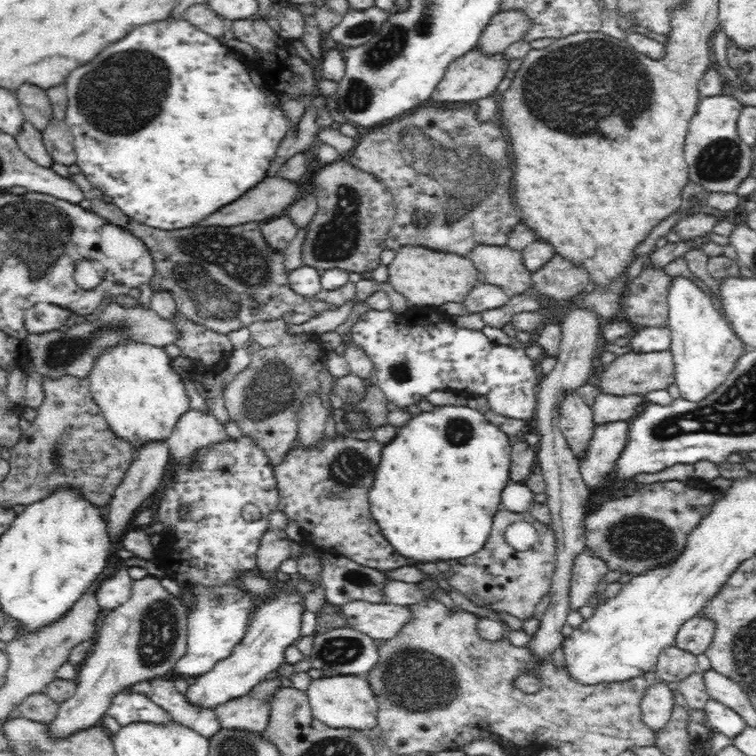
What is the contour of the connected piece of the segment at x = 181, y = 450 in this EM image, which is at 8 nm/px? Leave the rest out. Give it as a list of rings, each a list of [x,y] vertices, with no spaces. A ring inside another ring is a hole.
[[[189,408],[180,418],[166,441],[174,463],[192,467],[198,452],[228,438],[223,422],[208,408],[203,411]]]

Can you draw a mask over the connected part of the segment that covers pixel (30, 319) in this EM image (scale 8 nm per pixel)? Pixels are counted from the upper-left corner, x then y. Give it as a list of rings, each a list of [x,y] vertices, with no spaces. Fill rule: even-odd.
[[[38,302],[34,308],[27,309],[25,314],[28,332],[50,332],[73,319],[68,310],[46,302]]]

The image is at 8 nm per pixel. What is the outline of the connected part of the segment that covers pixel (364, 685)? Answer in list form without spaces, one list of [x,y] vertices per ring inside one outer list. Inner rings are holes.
[[[358,675],[321,676],[314,679],[306,690],[309,706],[314,718],[332,728],[349,728],[356,731],[367,731],[377,725],[379,705],[367,678]]]

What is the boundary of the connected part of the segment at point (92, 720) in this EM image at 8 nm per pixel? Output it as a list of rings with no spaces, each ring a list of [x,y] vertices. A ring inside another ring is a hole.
[[[147,576],[132,583],[130,596],[120,606],[106,611],[100,628],[98,628],[96,646],[92,654],[88,654],[78,666],[76,674],[76,692],[72,698],[59,705],[57,715],[48,724],[48,735],[52,737],[68,737],[82,732],[92,726],[101,724],[102,718],[114,701],[114,696],[131,684],[141,680],[162,677],[168,674],[174,664],[186,654],[187,650],[187,616],[189,611],[178,596],[162,590],[158,578]]]

